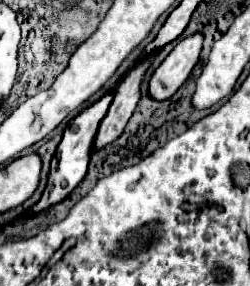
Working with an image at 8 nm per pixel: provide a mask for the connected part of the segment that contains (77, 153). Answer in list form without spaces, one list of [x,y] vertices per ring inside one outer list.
[[[115,86],[105,94],[101,96],[95,104],[87,106],[85,110],[81,110],[73,120],[69,120],[65,132],[63,132],[63,138],[57,146],[57,152],[51,160],[51,172],[49,172],[49,182],[47,182],[47,188],[41,196],[41,200],[33,206],[33,214],[37,212],[43,212],[47,210],[49,206],[61,202],[83,178],[85,178],[85,172],[87,172],[87,164],[89,164],[89,158],[91,158],[91,146],[93,146],[93,138],[97,134],[97,128],[99,128],[99,122],[105,118],[107,110],[109,110],[109,104],[113,100],[113,94],[115,94]]]

